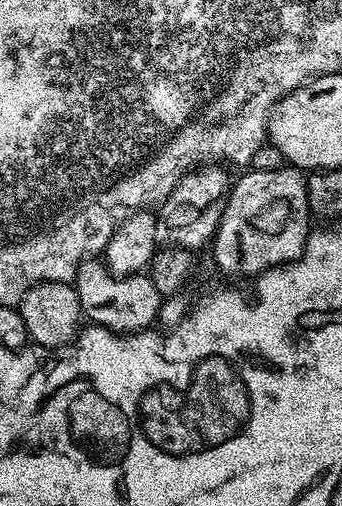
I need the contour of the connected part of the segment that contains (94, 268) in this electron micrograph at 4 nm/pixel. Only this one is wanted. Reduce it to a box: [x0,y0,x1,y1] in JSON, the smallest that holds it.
[72,258,164,334]

